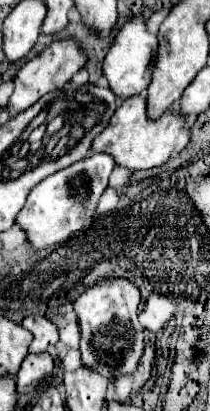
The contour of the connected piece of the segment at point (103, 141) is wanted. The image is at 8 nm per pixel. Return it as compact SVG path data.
M141 94L131 100L125 100L111 116L107 128L93 140L91 152L109 154L117 166L123 166L131 172L163 166L171 156L179 154L187 146L191 136L191 132L185 130L185 120L179 120L179 116L171 116L171 110L169 110L159 120L149 122L145 116L145 110L147 110L147 104Z

